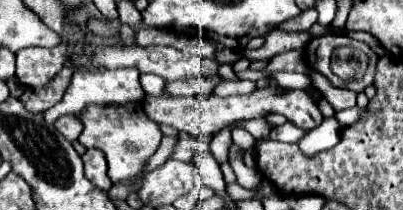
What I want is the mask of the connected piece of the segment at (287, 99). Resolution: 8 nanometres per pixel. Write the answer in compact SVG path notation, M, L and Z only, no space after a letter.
M271 80L271 84L263 90L255 90L249 96L185 96L185 98L145 98L143 102L143 110L145 114L157 122L157 124L167 124L171 128L175 128L177 132L187 132L189 136L201 138L201 136L215 136L217 132L221 132L227 124L235 122L235 120L249 120L249 118L261 118L265 114L277 112L287 116L287 120L291 120L293 124L301 126L301 128L317 128L323 122L323 116L317 108L317 104L307 96L305 90L285 90Z

